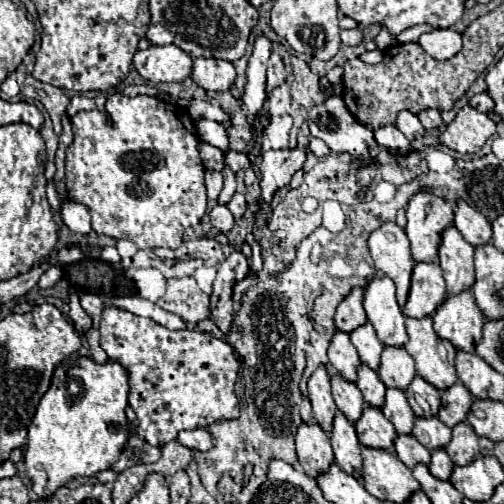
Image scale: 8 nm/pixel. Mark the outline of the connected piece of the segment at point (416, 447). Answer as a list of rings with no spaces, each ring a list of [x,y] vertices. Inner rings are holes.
[[[398,436],[394,442],[394,450],[396,456],[408,466],[416,466],[416,464],[430,464],[430,452],[414,438],[414,436]]]

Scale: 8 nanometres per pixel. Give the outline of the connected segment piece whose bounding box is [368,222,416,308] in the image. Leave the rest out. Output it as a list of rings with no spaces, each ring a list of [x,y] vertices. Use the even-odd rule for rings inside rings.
[[[384,222],[378,230],[370,234],[368,248],[376,270],[394,280],[398,304],[400,308],[404,308],[410,290],[412,268],[416,266],[410,256],[410,242],[406,232],[396,222]]]

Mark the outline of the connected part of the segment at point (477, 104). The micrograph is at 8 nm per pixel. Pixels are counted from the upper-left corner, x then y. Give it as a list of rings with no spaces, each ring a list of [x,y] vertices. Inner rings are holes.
[[[486,92],[474,94],[474,96],[468,100],[468,104],[470,104],[474,110],[480,110],[480,112],[490,112],[490,110],[494,108],[494,100],[492,100]]]

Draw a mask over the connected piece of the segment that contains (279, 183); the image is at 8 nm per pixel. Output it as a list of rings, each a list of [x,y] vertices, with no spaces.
[[[306,148],[288,150],[268,150],[262,154],[260,164],[260,200],[272,202],[278,188],[288,186],[292,174],[298,172],[306,160]]]

